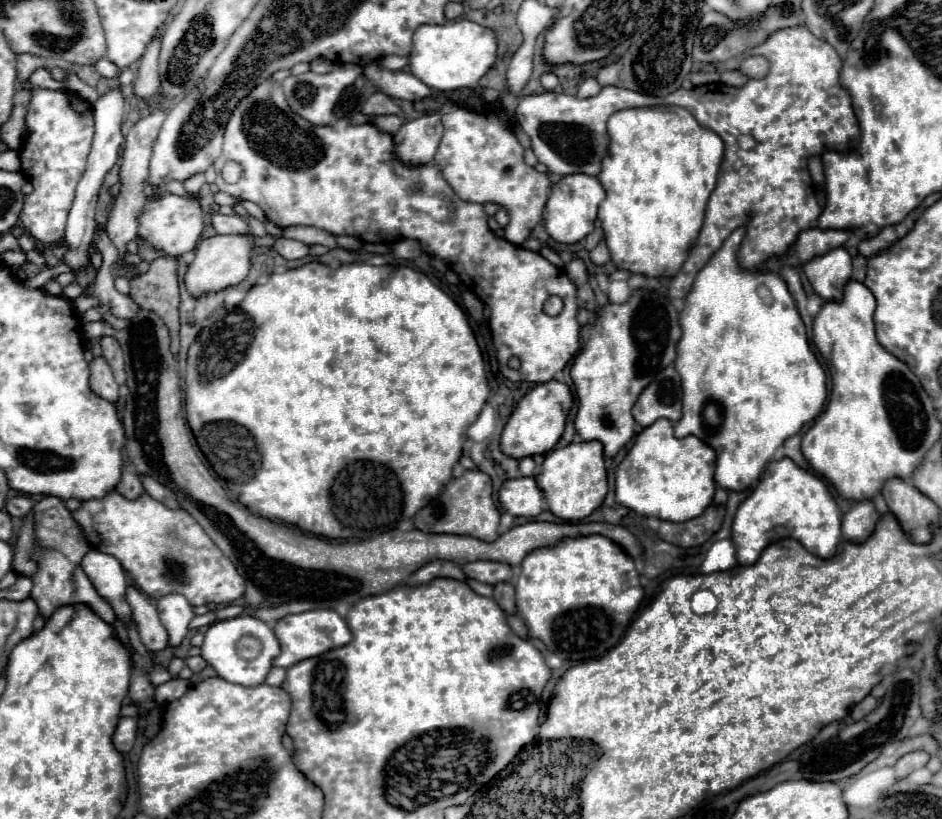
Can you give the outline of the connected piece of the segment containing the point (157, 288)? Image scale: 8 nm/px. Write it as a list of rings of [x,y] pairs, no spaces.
[[[169,256],[151,262],[147,274],[139,274],[131,282],[131,296],[141,308],[159,314],[171,334],[171,350],[181,350],[179,346],[179,278],[177,262]]]

